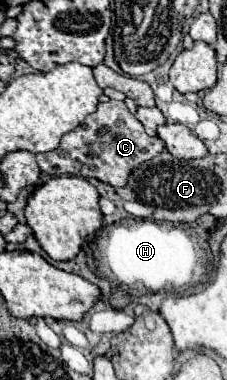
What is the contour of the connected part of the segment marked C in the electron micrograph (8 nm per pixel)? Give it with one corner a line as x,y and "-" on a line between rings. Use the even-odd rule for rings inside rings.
109,100
99,102
97,110
85,118
73,132
61,138
61,144
51,150
37,154
39,168
49,176
83,176
83,178
97,178
111,186
125,186
127,176
145,160
157,156
165,146
157,136
149,136
143,124
129,112
125,102

